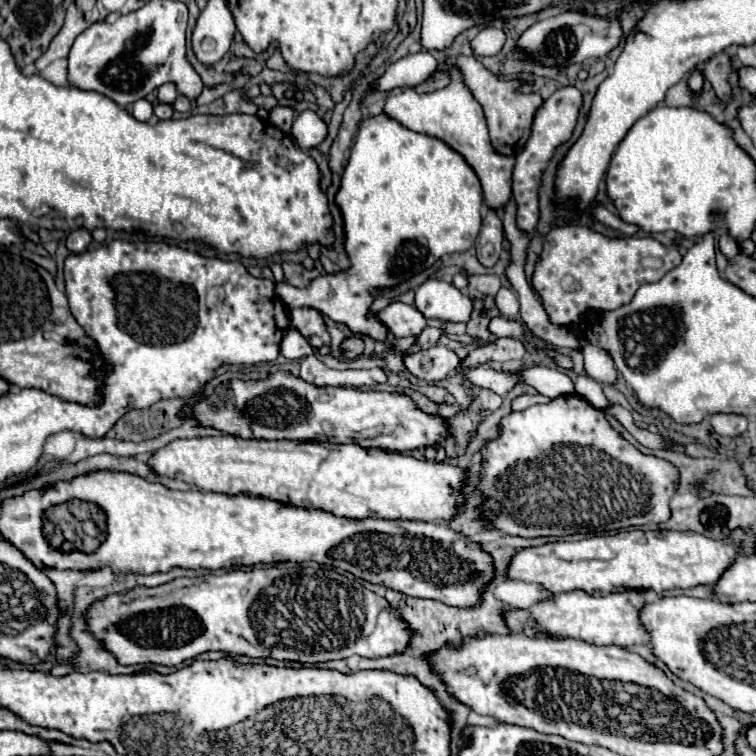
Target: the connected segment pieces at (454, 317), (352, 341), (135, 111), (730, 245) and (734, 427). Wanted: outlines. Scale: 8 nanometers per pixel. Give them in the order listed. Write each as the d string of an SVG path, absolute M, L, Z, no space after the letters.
M432 278L416 290L416 308L426 318L438 318L444 322L468 322L474 306L472 300L454 284Z
M352 336L352 338L344 340L344 342L342 342L342 350L344 350L346 358L356 358L356 356L360 356L362 350L364 350L362 338L360 338L360 336Z
M138 100L134 106L132 106L132 116L140 122L148 122L150 116L152 116L152 104L148 100Z
M726 232L720 236L720 250L726 258L734 258L738 254L738 242L734 238L730 238Z
M716 414L710 424L720 436L740 436L746 430L746 418L736 414Z

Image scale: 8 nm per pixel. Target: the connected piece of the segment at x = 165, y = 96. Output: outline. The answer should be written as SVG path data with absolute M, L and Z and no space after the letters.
M164 84L158 88L158 100L164 104L172 104L176 100L176 88L172 84Z

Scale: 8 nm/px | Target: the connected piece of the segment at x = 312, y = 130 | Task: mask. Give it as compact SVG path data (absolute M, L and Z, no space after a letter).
M304 110L294 120L290 136L292 136L292 140L294 140L294 144L298 148L310 150L310 148L316 148L324 140L324 136L326 136L326 124L314 112Z

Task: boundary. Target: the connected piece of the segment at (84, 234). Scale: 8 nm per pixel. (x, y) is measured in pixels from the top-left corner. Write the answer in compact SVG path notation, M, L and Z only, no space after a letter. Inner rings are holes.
M78 228L78 230L74 230L74 232L68 236L66 246L68 246L70 252L84 252L90 242L92 242L90 232L88 232L86 228Z

